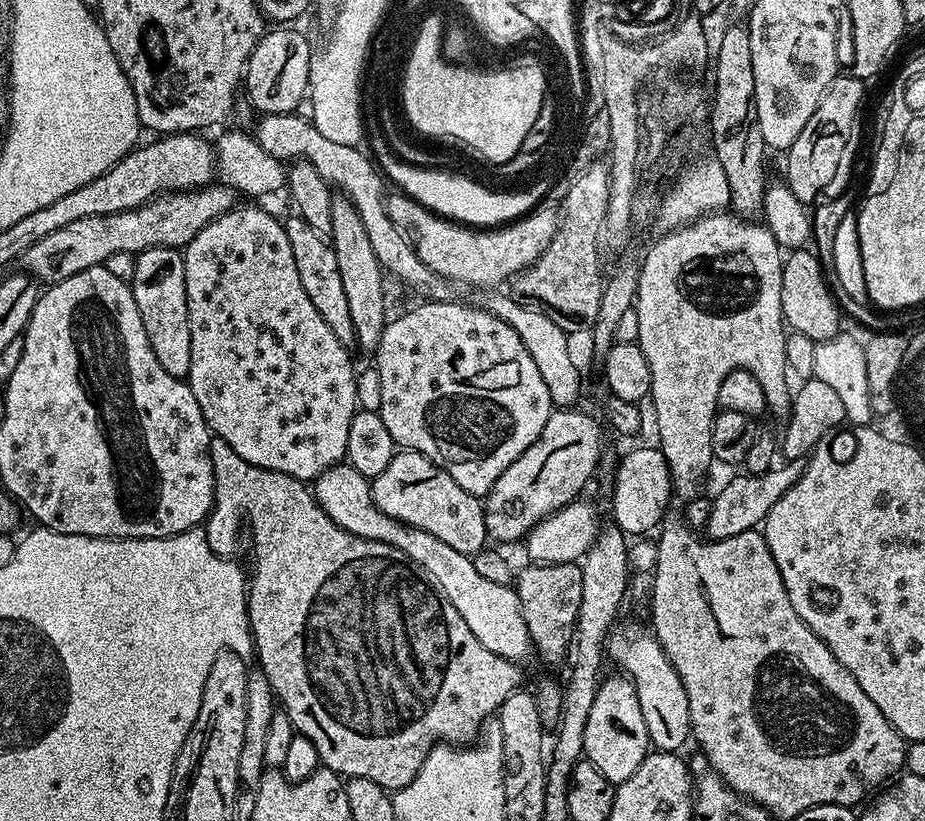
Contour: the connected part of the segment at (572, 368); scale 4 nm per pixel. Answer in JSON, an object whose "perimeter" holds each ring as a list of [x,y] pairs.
{"perimeter":[[[500,290],[493,291],[482,306],[490,314],[502,318],[522,338],[522,346],[530,350],[530,358],[534,358],[534,366],[538,366],[538,374],[542,374],[542,382],[546,382],[546,390],[550,390],[550,398],[557,409],[563,410],[577,402],[576,395],[580,392],[580,372],[576,369],[576,360],[572,357],[572,348],[568,345],[569,333],[557,326],[542,310],[534,310],[530,306],[522,306],[510,294],[504,296]]]}

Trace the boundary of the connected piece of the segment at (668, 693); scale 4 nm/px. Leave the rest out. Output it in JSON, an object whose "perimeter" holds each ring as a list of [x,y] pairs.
{"perimeter":[[[617,623],[608,633],[606,652],[609,657],[616,656],[617,662],[625,668],[627,679],[636,687],[638,706],[642,706],[642,718],[646,718],[651,747],[661,752],[679,753],[680,747],[689,743],[692,734],[690,702],[686,702],[686,690],[682,686],[682,678],[678,678],[678,670],[674,670],[670,658],[666,658],[655,635],[644,628]]]}

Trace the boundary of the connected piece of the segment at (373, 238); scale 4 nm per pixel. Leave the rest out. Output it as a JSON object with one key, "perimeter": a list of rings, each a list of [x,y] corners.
{"perimeter":[[[287,112],[269,116],[261,115],[259,119],[255,121],[257,124],[254,138],[260,143],[262,150],[266,150],[266,154],[274,154],[274,158],[285,162],[310,161],[314,170],[322,174],[322,178],[328,185],[347,196],[348,201],[358,210],[362,218],[362,226],[366,226],[366,234],[370,234],[370,246],[374,246],[374,254],[378,254],[380,267],[389,277],[397,276],[402,283],[409,284],[414,291],[424,295],[421,297],[428,300],[449,299],[449,281],[434,270],[430,270],[426,262],[422,262],[409,237],[405,236],[388,216],[386,191],[384,192],[385,177],[367,155],[364,157],[359,152],[361,150],[359,147],[325,138],[323,134],[318,134],[311,119],[304,117],[303,120],[300,114]]]}

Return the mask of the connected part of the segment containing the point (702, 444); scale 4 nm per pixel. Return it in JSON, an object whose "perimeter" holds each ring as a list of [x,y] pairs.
{"perimeter":[[[721,210],[706,216],[701,216],[699,220],[692,224],[686,224],[679,228],[665,231],[664,236],[648,253],[640,264],[640,277],[636,287],[636,302],[634,311],[638,318],[638,334],[636,340],[640,345],[642,354],[646,354],[646,362],[650,362],[650,378],[652,379],[652,390],[650,393],[650,405],[656,411],[656,432],[660,435],[658,447],[660,453],[666,458],[668,469],[672,475],[673,489],[696,488],[700,484],[699,476],[704,476],[708,472],[708,467],[712,464],[714,453],[712,443],[708,440],[710,431],[710,421],[715,418],[718,405],[718,386],[736,368],[744,368],[755,380],[763,386],[766,393],[766,404],[776,416],[787,417],[792,410],[793,393],[788,392],[788,380],[790,373],[786,362],[786,325],[782,314],[782,270],[784,269],[784,256],[779,242],[770,234],[767,226],[760,222],[741,220],[739,216],[733,216],[727,211]]]}

